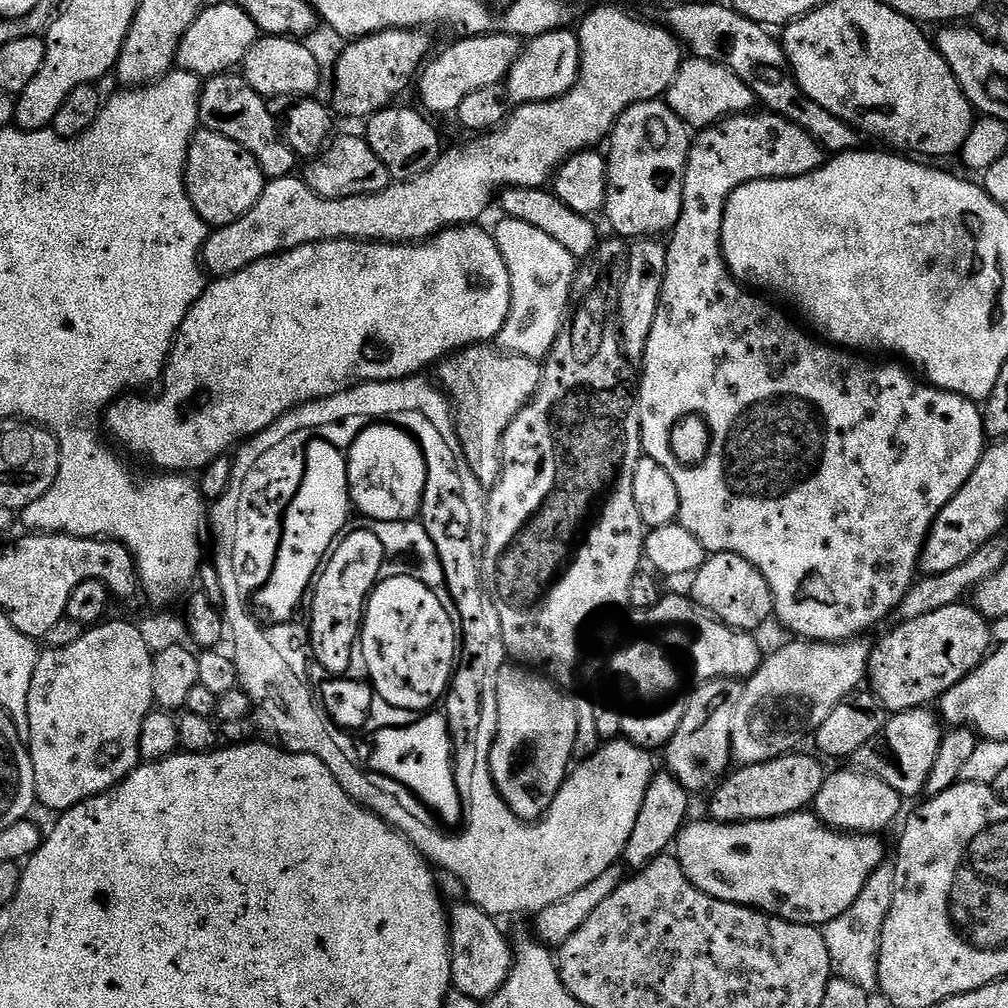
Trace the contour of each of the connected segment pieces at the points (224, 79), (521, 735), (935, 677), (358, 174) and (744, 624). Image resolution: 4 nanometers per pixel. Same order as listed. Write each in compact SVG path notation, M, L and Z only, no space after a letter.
M225 74L210 76L203 81L200 90L200 124L209 132L217 132L230 142L238 142L259 162L265 177L290 176L297 171L296 151L285 142L276 120L268 109L268 100L259 96L244 81L243 75Z
M505 666L497 678L497 710L496 740L488 759L492 777L500 797L506 806L510 806L512 813L525 822L535 822L550 810L574 760L572 752L579 722L579 716L575 713L575 699L561 691L551 680L523 666Z
M964 602L942 606L934 614L922 614L922 618L897 625L893 632L875 641L866 677L867 683L872 683L872 695L892 714L939 701L945 692L971 674L993 647L989 621Z
M340 136L329 143L319 156L307 161L308 169L302 172L304 183L322 198L354 198L362 194L378 194L393 183L390 170L374 150L370 150L367 139L360 136Z
M729 552L709 555L704 565L691 577L690 595L709 616L740 632L755 633L774 616L772 591L762 574L746 558Z

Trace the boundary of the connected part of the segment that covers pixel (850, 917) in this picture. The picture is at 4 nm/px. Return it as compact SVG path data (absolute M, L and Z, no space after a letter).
M884 862L874 870L874 874L866 882L862 894L838 918L823 925L822 931L826 938L826 950L830 950L830 962L833 973L846 982L854 982L866 993L877 991L880 979L878 978L878 962L880 961L880 939L882 926L888 917L890 902L894 902L894 874L895 867Z

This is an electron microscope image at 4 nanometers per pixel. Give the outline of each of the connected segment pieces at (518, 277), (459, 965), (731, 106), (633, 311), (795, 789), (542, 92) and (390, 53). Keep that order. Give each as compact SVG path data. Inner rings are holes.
M507 218L501 221L494 228L494 235L510 274L512 309L500 331L498 344L503 351L514 356L525 356L540 362L566 327L566 317L570 312L568 299L578 280L578 260L570 254L570 250L566 250L566 246L554 242L550 234L538 230L538 226Z
M463 903L450 908L448 941L452 943L452 988L466 994L466 998L487 1002L508 980L514 948L510 940L508 944L493 916L486 914L477 904Z
M684 58L680 61L680 69L674 82L668 87L666 103L689 129L703 130L726 116L738 116L753 111L757 99L750 86L746 86L746 82L742 82L742 78L738 78L738 74L734 74L726 66L709 60Z
M645 238L631 241L626 252L628 265L624 268L624 281L618 284L618 319L620 322L620 345L629 361L644 359L646 342L650 338L650 326L654 326L654 314L658 314L658 302L662 282L666 278L668 246L663 239Z
M792 750L783 756L775 756L773 760L737 767L737 772L725 775L711 793L712 805L707 815L722 824L741 824L743 820L773 820L805 811L815 805L826 775L826 769L819 764L821 761L812 756Z
M559 28L527 41L521 47L506 81L506 96L513 105L550 102L562 98L580 77L580 38L575 31Z
M393 30L361 36L359 40L345 43L344 53L336 60L336 89L330 99L335 115L353 116L363 121L391 105L395 101L392 99L402 95L408 83L417 79L426 57L433 51L428 36L424 30Z

